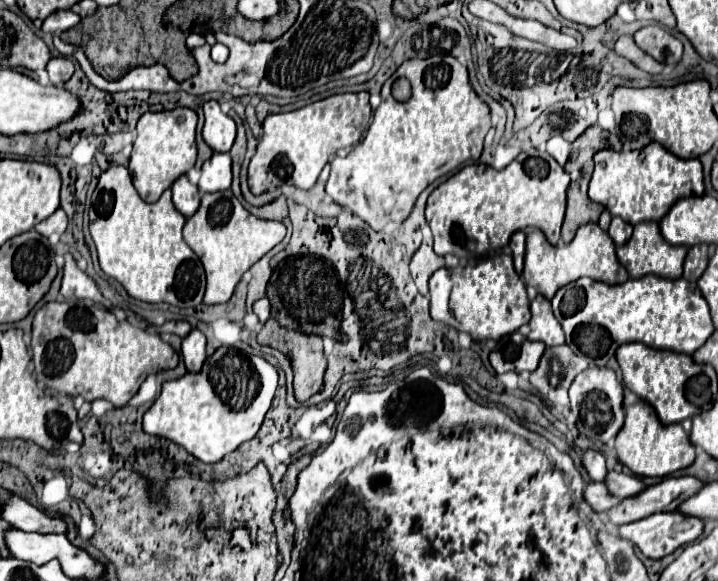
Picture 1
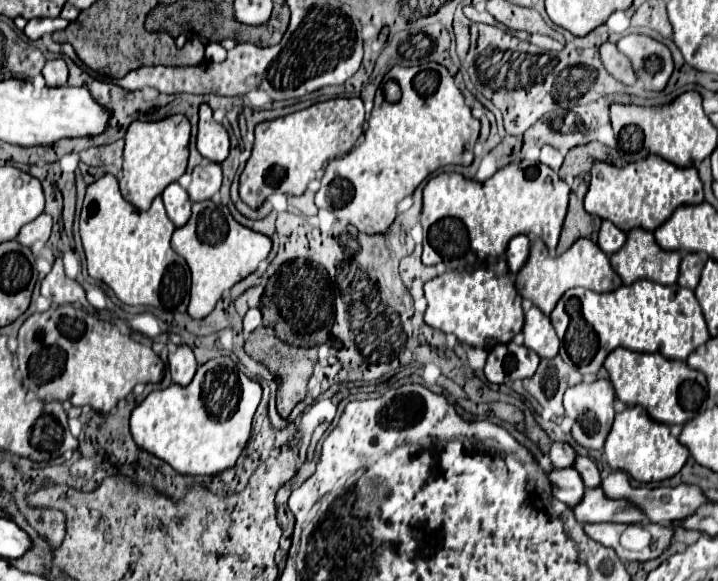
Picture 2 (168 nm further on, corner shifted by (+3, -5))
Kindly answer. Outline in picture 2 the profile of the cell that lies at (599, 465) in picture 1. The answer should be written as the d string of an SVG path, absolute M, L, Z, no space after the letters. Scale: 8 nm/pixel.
M552 443L552 449L548 455L550 455L554 467L558 467L558 469L572 469L576 463L576 457L578 457L578 453L572 449L570 443Z

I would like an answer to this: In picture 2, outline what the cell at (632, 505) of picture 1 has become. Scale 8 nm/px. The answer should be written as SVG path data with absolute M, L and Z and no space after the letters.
M586 489L586 495L580 505L574 507L576 519L580 523L642 523L648 521L636 505L628 505L628 501L612 501L610 497L604 497L602 489Z

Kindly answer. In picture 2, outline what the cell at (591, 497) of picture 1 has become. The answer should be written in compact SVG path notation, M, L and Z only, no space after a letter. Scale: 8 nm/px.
M554 469L550 479L552 493L558 501L572 507L580 497L584 497L584 481L580 481L580 473L576 473L576 469Z

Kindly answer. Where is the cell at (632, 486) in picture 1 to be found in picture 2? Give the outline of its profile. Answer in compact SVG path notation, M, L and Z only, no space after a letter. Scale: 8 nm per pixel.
M578 457L576 459L576 465L574 465L574 469L582 475L582 479L584 479L584 483L586 483L586 487L590 487L590 489L596 489L596 487L600 487L600 471L598 471L598 467L596 467L596 463L592 461L592 459L588 459L588 457Z

